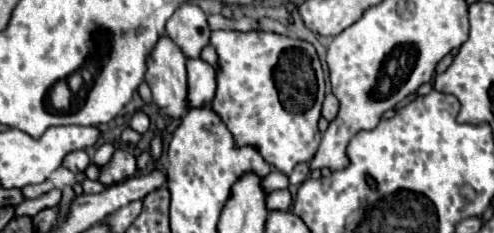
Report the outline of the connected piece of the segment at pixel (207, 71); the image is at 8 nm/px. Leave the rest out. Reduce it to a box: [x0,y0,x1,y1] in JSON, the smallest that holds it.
[187,58,215,108]

